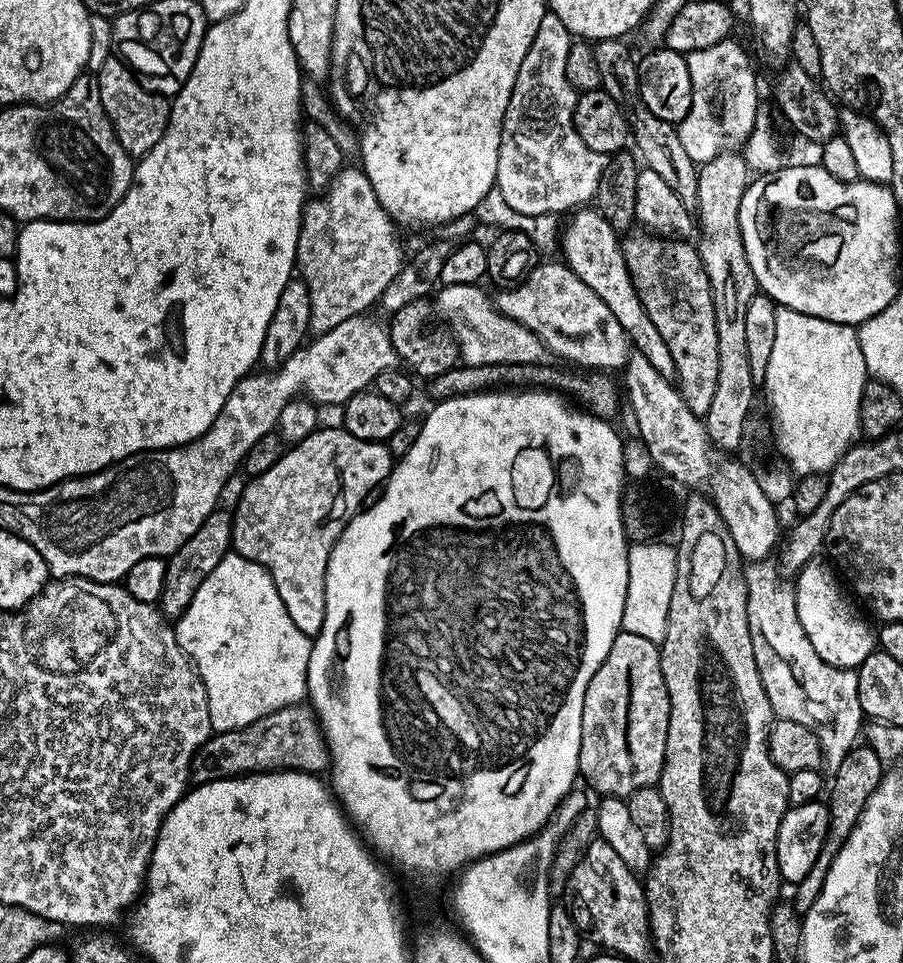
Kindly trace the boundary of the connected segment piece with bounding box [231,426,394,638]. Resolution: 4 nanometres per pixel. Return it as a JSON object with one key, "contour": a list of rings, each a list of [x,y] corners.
{"contour":[[[325,426],[317,427],[316,431],[311,432],[305,440],[291,445],[291,447],[281,454],[278,458],[278,462],[274,462],[274,466],[270,466],[270,470],[251,477],[251,479],[247,481],[248,485],[245,486],[244,493],[240,496],[240,501],[237,502],[236,508],[234,507],[234,511],[232,512],[231,551],[237,552],[242,558],[246,558],[250,562],[254,562],[268,571],[270,578],[274,582],[274,586],[278,590],[278,594],[282,598],[282,602],[286,606],[286,610],[290,614],[290,618],[294,618],[298,630],[302,630],[302,634],[313,638],[322,630],[322,622],[326,618],[326,566],[330,562],[330,554],[334,550],[334,546],[338,542],[338,538],[342,534],[344,527],[352,521],[352,517],[355,516],[357,512],[361,511],[365,501],[387,481],[394,467],[394,459],[391,453],[388,452],[387,443],[379,440],[354,438],[354,434],[350,434],[343,426],[336,426],[336,428],[324,427]]]}

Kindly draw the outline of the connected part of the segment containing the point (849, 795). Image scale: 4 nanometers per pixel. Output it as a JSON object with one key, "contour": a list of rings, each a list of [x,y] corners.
{"contour":[[[858,744],[848,752],[846,758],[835,767],[833,772],[835,772],[834,780],[833,782],[831,780],[828,790],[830,798],[826,802],[828,805],[826,841],[823,843],[822,850],[818,850],[818,858],[814,858],[814,866],[810,866],[810,870],[806,870],[806,878],[802,878],[794,885],[794,892],[796,892],[794,907],[800,914],[808,912],[810,906],[814,906],[814,902],[818,902],[818,894],[822,894],[822,886],[826,882],[826,874],[830,870],[834,858],[837,857],[839,850],[842,850],[846,838],[853,832],[862,810],[868,804],[870,795],[880,785],[884,775],[884,763],[869,745]]]}

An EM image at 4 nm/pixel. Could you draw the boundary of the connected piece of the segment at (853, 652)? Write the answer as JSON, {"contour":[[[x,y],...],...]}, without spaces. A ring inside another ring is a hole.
{"contour":[[[813,558],[794,577],[798,622],[802,622],[802,630],[806,630],[806,638],[810,638],[810,646],[814,646],[814,654],[818,654],[818,658],[822,658],[822,662],[835,668],[855,670],[860,667],[862,662],[866,662],[866,658],[870,658],[872,652],[877,651],[878,636],[874,628],[868,625],[867,618],[852,605],[853,597],[846,591],[845,585],[838,579],[837,573],[827,563],[825,564],[820,561],[820,558]]]}

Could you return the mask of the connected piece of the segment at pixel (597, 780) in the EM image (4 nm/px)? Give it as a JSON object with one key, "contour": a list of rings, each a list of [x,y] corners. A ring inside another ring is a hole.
{"contour":[[[621,630],[586,686],[579,775],[601,797],[627,798],[634,790],[653,787],[662,774],[669,726],[670,694],[662,678],[659,647],[650,638]]]}

